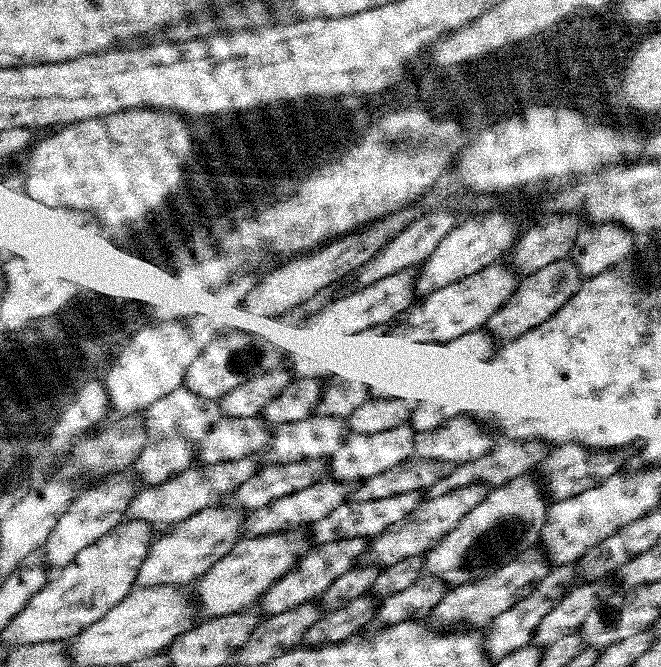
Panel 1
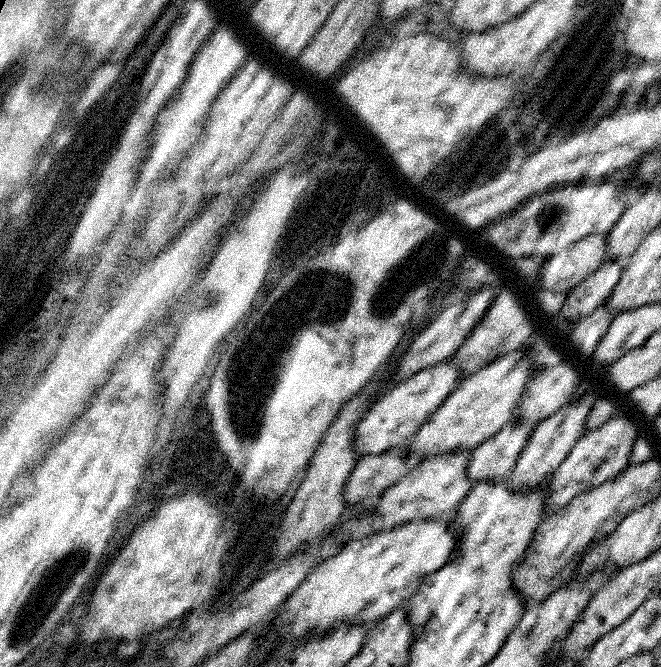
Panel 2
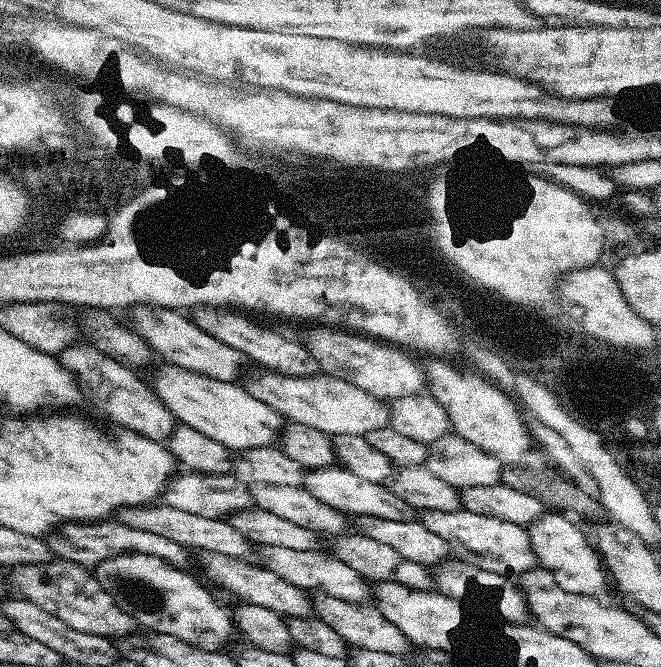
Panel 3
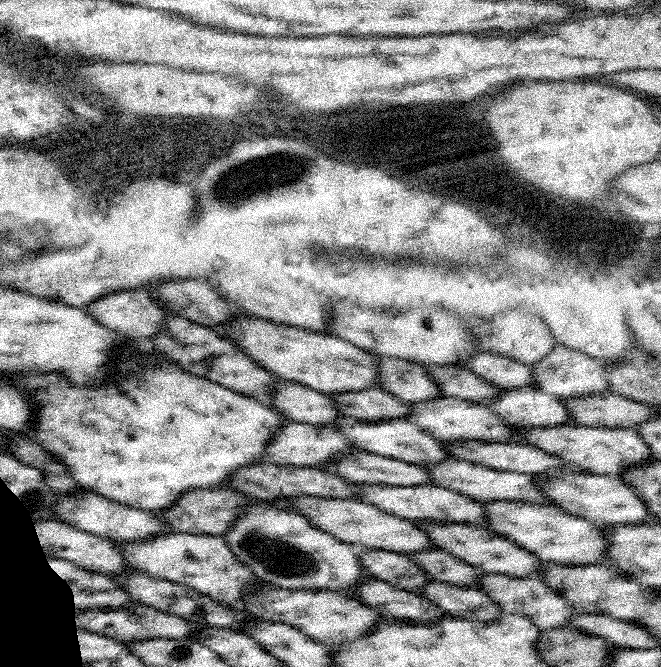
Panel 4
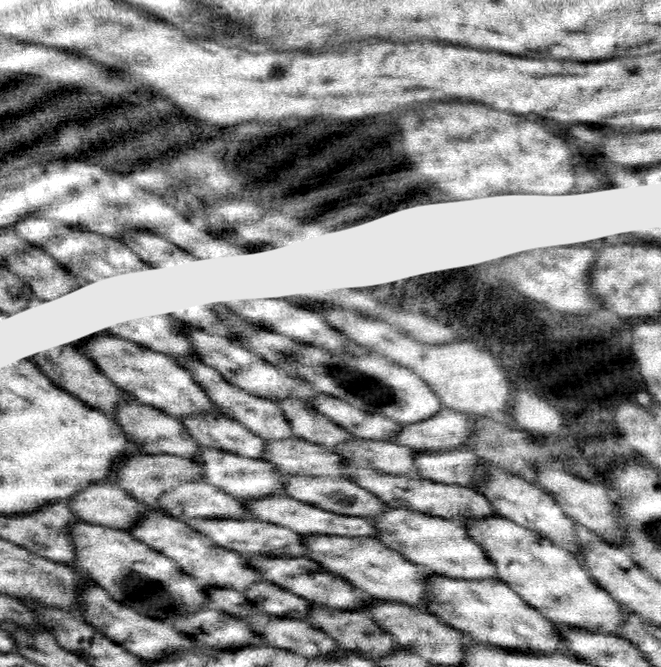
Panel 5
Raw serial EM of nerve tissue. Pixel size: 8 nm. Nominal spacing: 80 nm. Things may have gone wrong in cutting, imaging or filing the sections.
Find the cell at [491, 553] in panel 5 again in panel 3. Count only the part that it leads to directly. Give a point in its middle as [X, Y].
[613, 635]

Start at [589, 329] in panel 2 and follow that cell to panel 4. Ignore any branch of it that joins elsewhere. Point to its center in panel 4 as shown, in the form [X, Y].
[450, 419]

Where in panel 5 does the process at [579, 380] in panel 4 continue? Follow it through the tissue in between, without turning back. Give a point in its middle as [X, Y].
[448, 430]

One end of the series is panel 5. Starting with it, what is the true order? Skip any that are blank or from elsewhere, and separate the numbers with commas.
5, 1, 4, 3, 2

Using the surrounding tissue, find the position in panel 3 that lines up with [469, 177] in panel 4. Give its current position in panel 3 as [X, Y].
[396, 247]

